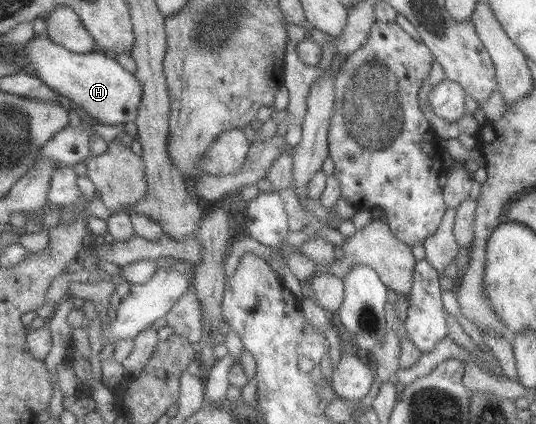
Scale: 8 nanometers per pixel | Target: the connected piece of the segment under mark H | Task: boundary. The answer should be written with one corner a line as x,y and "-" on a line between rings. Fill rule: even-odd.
47,33
35,35
25,46
26,62
50,88
83,108
100,124
116,126
135,122
143,99
143,86
135,73
127,71
113,55
97,51
77,53
50,40

